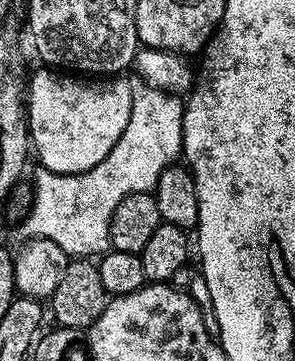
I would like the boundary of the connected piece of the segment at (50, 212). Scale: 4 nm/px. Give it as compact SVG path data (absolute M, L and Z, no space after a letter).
M145 83L137 84L132 91L130 123L126 123L122 139L114 143L114 151L110 151L98 167L90 167L90 171L81 173L52 173L43 167L37 168L36 194L32 197L32 210L24 221L27 236L62 247L62 251L72 259L92 259L103 254L109 248L108 232L114 207L118 207L126 195L152 193L159 176L177 160L175 157L181 156L184 147L184 107L185 102L179 96Z

